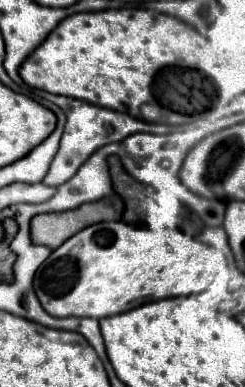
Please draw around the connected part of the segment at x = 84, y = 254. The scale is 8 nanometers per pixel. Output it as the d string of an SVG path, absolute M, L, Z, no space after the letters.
M99 222L83 228L67 242L63 242L51 256L41 264L35 274L35 292L51 316L89 316L105 318L127 310L133 310L145 302L155 302L159 298L189 296L207 290L215 278L217 252L215 248L179 232L179 230L149 230L147 226L133 226L127 222Z

